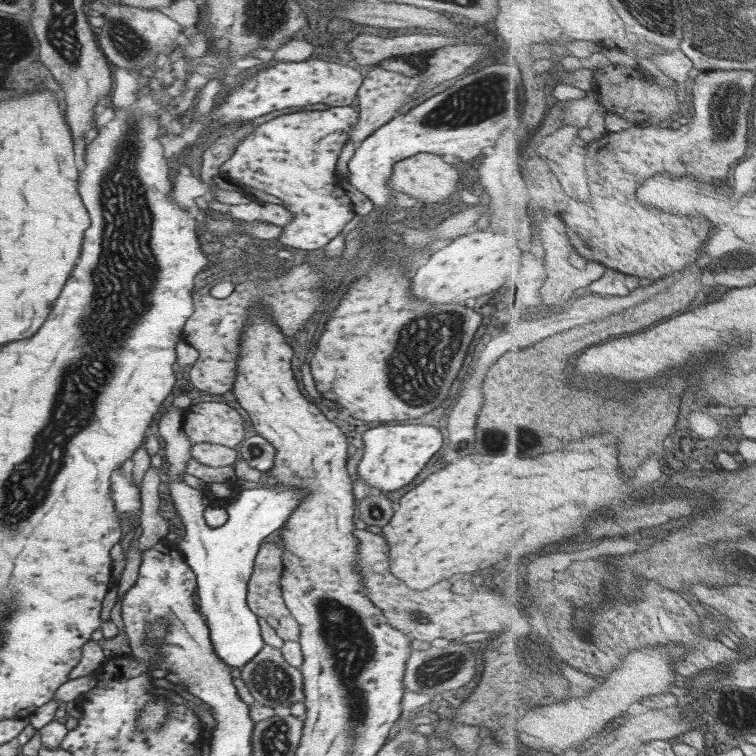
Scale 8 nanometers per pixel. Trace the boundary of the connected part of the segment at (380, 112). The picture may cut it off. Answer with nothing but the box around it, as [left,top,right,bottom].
[347,64,422,146]

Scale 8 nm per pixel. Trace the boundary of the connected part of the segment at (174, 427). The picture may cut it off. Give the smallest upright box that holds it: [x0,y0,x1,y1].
[157,406,306,670]

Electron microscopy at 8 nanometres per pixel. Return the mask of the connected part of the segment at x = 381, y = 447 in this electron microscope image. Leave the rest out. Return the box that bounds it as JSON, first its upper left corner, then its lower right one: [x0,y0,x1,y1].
[357,424,443,494]

